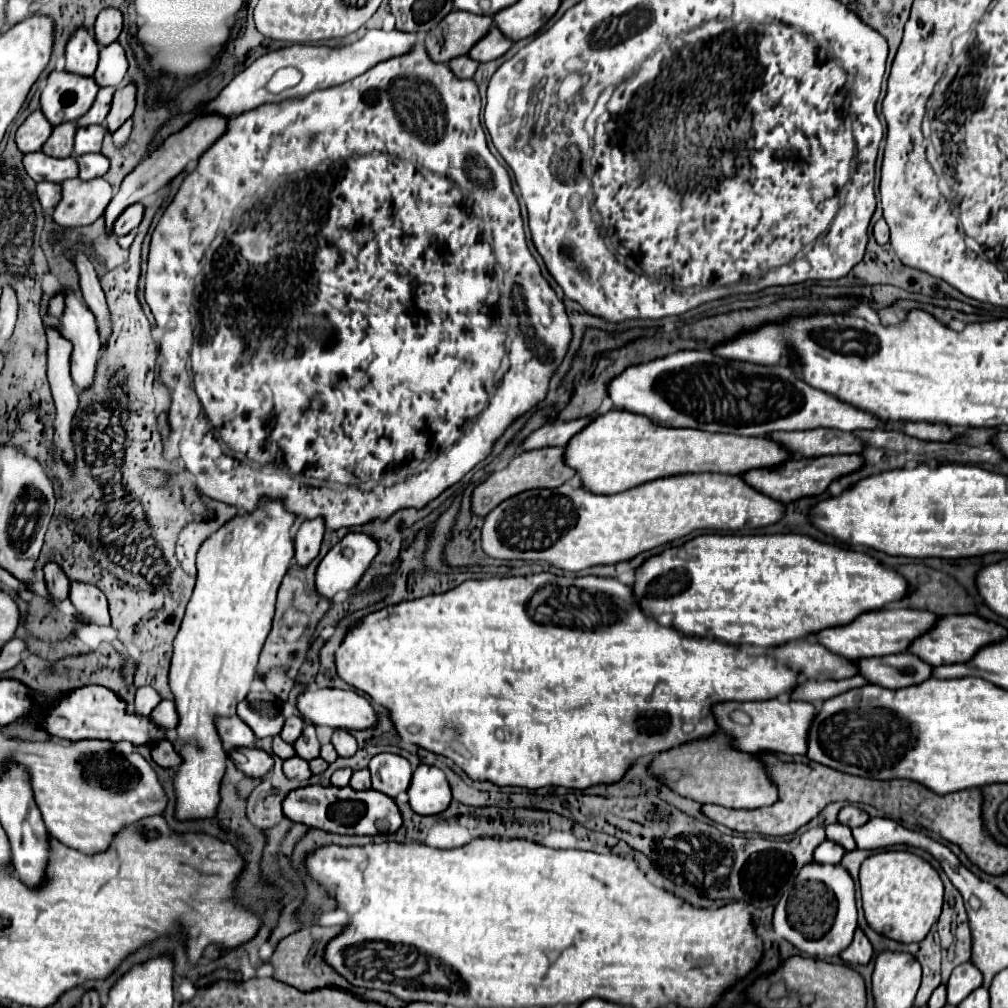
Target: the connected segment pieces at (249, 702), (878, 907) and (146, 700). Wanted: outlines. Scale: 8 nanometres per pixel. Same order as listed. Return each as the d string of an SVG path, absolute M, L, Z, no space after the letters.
M267 691L249 693L245 701L237 705L237 715L253 729L255 737L275 737L279 735L279 729L283 727L285 717L281 715L275 697Z
M881 851L867 857L859 871L861 901L869 927L899 943L919 943L941 915L943 883L937 871L907 851Z
M139 687L135 691L135 713L141 717L147 717L159 701L161 701L161 697L153 687Z

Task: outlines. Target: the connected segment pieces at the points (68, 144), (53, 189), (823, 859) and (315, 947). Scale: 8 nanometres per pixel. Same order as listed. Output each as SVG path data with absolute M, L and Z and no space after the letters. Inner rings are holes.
M67 121L67 123L61 123L53 129L49 141L41 147L43 153L51 155L51 157L69 157L73 155L73 139L75 139L75 131L77 131L77 125Z
M39 183L37 197L43 209L47 209L47 205L57 205L61 201L61 185L59 183Z
M823 841L815 849L815 863L821 863L821 865L839 865L843 855L845 855L843 847L835 845L833 841Z
M311 925L311 927L301 927L299 931L291 933L289 937L281 939L273 951L273 955L267 959L267 963L273 965L273 979L283 981L287 985L293 985L297 989L303 991L311 991L315 987L339 987L339 989L347 989L353 991L353 985L349 985L343 977L339 977L339 973L335 973L323 959L323 945L335 937L335 931L339 931L341 927L321 927L321 925Z

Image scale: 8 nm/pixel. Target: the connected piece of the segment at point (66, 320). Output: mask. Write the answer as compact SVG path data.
M63 289L65 295L67 295L67 301L65 301L65 313L61 319L47 319L45 317L45 307L47 307L47 295L43 297L43 307L41 307L41 315L43 315L43 321L45 323L51 323L51 325L57 325L59 331L63 331L63 335L73 343L73 355L71 355L71 377L73 377L73 383L79 391L89 391L93 387L93 381L95 381L95 371L97 371L97 361L99 361L99 349L101 349L101 341L99 341L99 333L97 333L97 325L95 325L95 317L93 313L87 309L87 305L79 303L73 295L71 289Z

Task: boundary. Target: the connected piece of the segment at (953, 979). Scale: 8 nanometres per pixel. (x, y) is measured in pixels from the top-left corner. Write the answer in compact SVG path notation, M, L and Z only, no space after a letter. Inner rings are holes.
M963 963L955 967L947 981L947 1003L949 1005L959 1005L973 989L981 987L983 975L969 963Z

